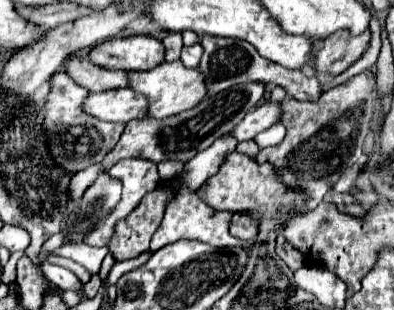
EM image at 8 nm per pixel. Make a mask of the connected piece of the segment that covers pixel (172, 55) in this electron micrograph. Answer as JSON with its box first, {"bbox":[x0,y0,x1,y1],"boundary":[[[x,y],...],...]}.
{"bbox":[163,33,183,61],"boundary":[[[177,33],[177,35],[167,35],[167,37],[163,39],[163,45],[165,45],[165,61],[177,61],[179,55],[181,55],[181,47],[183,47],[181,33]]]}

